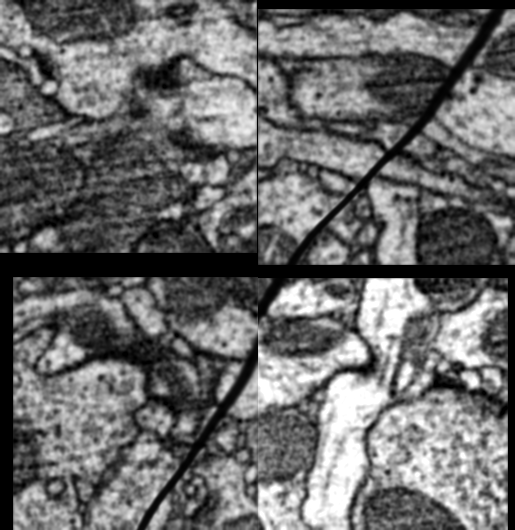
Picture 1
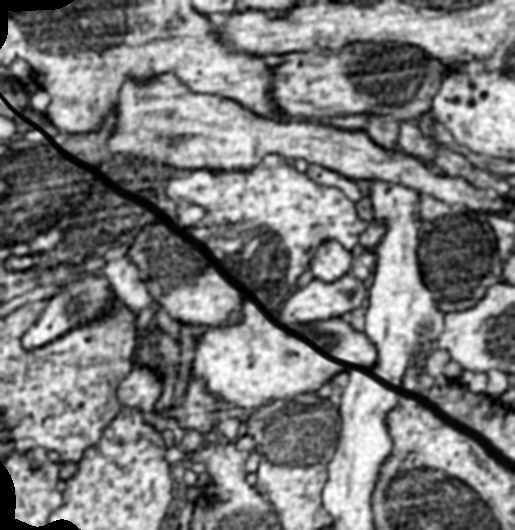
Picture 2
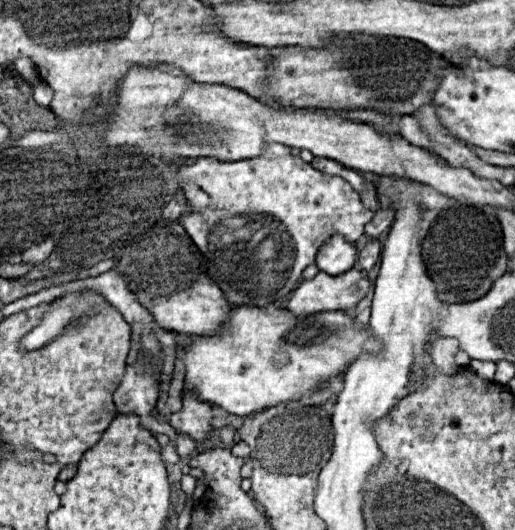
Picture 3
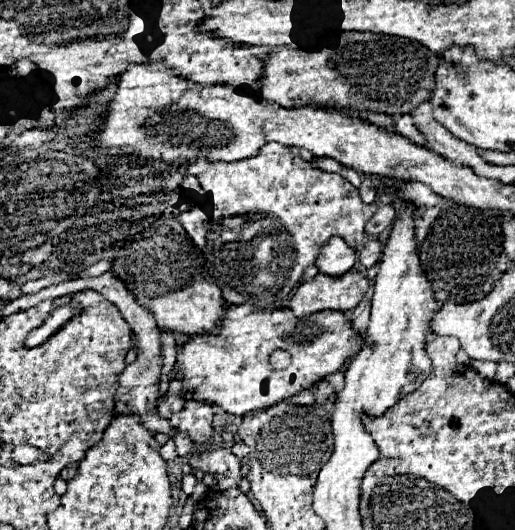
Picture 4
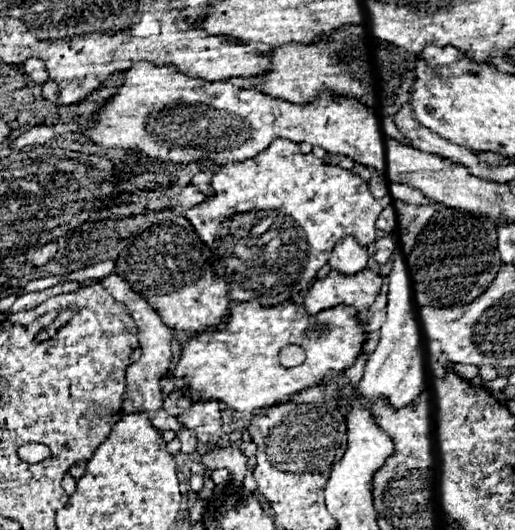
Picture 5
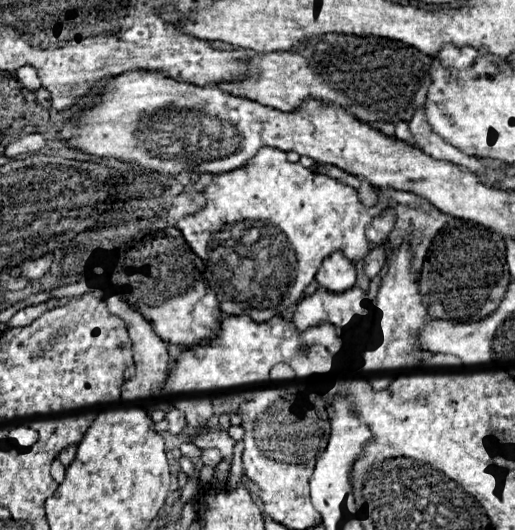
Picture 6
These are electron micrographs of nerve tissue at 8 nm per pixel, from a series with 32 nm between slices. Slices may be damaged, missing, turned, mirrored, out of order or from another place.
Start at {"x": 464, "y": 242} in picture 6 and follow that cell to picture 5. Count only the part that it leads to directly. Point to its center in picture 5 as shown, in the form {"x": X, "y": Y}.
{"x": 455, "y": 261}

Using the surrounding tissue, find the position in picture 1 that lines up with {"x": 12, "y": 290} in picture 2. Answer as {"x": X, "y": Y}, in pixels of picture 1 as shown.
{"x": 26, "y": 313}

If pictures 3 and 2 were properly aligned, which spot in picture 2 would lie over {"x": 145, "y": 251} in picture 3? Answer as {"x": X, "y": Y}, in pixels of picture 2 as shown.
{"x": 154, "y": 239}

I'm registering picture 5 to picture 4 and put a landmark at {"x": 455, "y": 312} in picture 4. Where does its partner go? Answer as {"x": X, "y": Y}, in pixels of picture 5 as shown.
{"x": 439, "y": 315}

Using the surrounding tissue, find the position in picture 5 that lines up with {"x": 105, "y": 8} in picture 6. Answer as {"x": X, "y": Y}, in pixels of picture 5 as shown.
{"x": 114, "y": 2}

